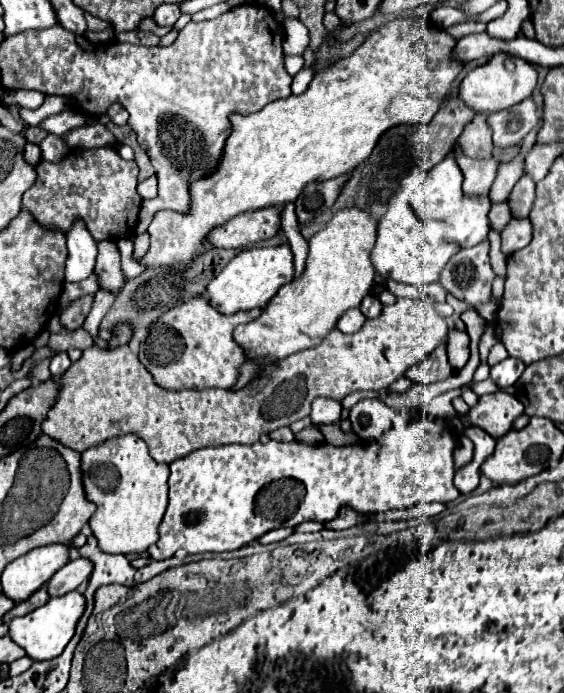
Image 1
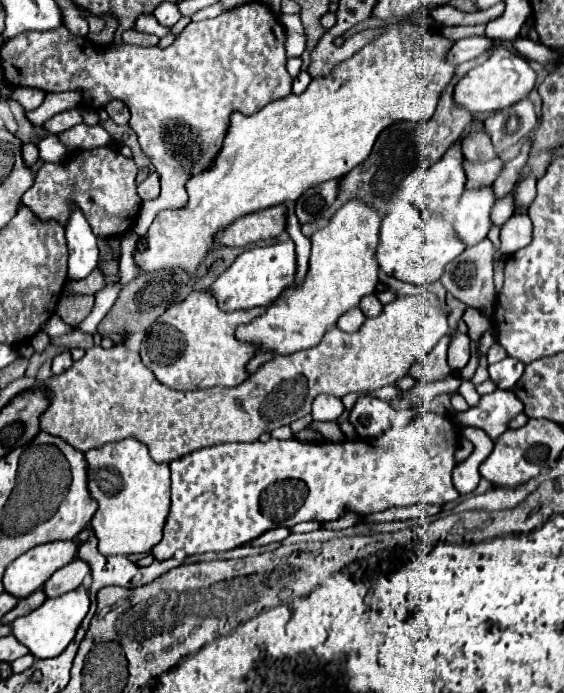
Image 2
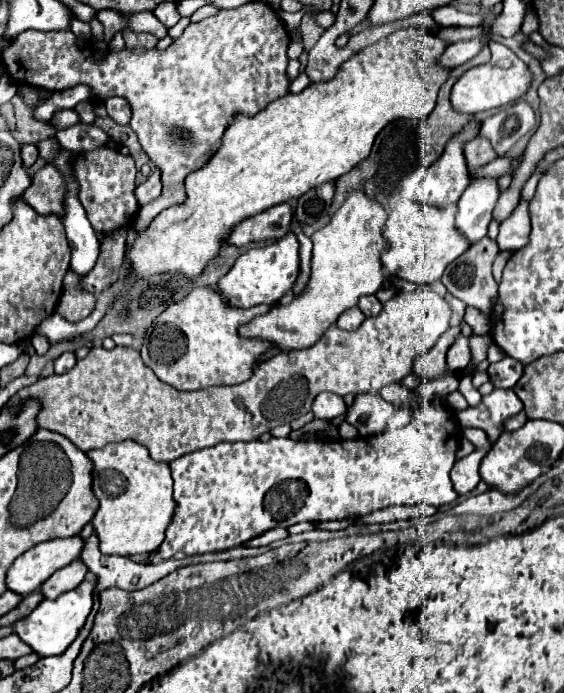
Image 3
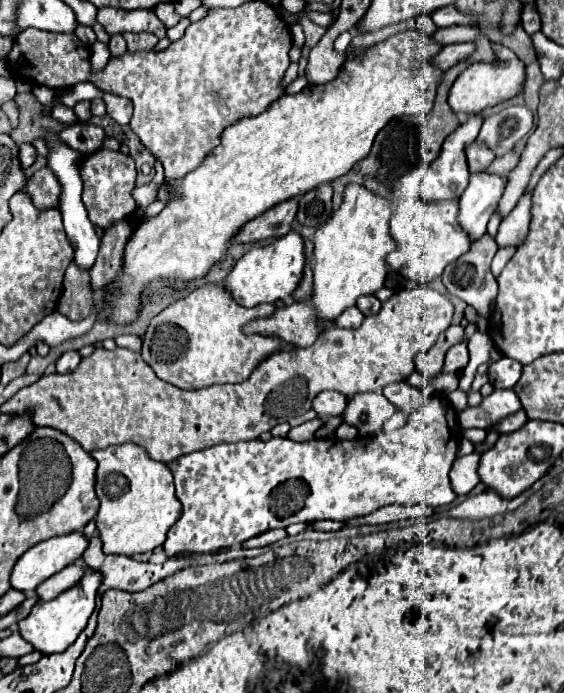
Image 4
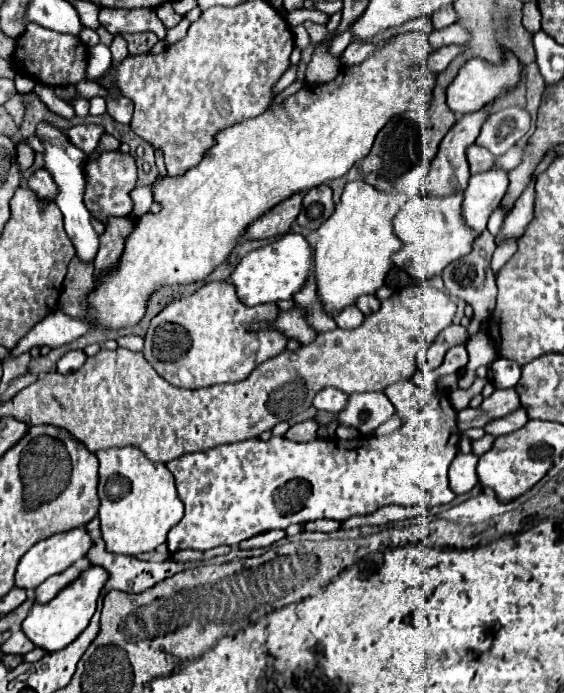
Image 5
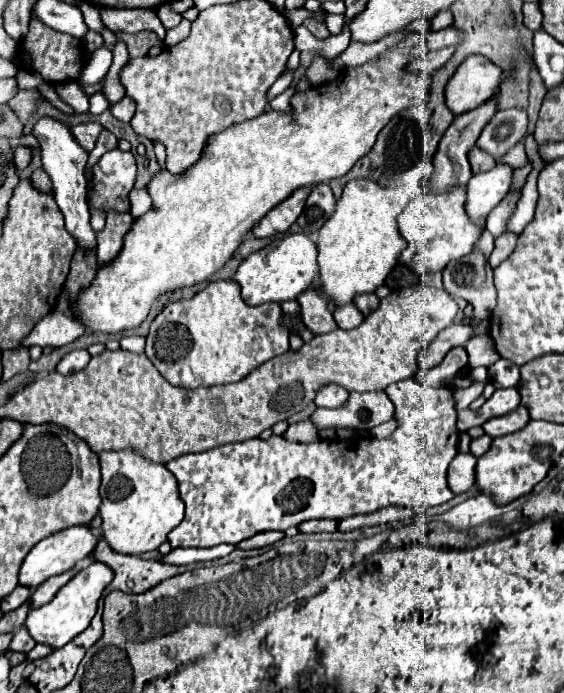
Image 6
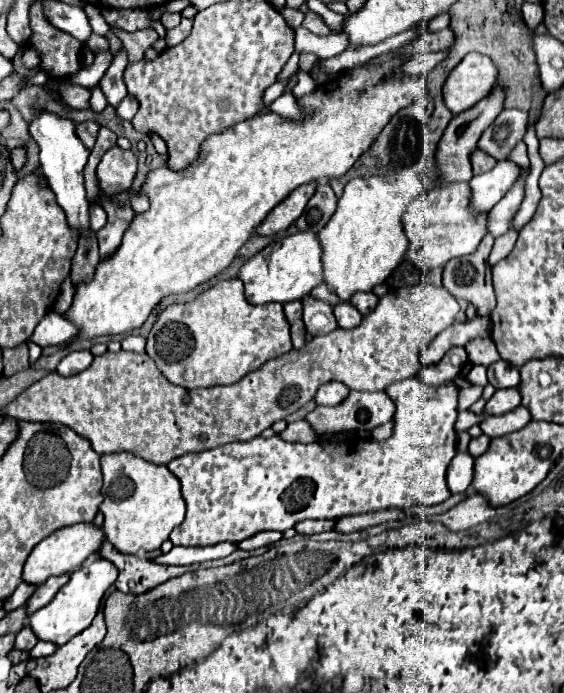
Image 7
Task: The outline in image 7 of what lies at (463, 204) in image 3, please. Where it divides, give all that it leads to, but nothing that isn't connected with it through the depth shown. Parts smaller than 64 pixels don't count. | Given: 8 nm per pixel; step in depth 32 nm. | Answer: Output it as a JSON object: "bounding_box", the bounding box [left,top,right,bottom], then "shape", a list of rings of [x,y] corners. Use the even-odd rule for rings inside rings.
{"bounding_box":[468,160,522,212],"shape":[[[510,160],[498,162],[490,172],[474,176],[468,184],[472,188],[472,208],[478,212],[492,210],[502,196],[512,188],[522,168]]]}

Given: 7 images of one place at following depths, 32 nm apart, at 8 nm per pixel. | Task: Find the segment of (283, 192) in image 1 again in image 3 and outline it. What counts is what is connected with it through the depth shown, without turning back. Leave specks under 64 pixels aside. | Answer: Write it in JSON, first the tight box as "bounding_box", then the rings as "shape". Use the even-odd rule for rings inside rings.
{"bounding_box":[126,28,448,284],"shape":[[[420,28],[398,30],[346,60],[332,80],[310,84],[300,94],[286,94],[284,98],[270,102],[264,112],[258,112],[252,118],[236,116],[222,136],[222,146],[210,156],[204,168],[186,176],[186,200],[162,210],[146,230],[136,234],[134,244],[128,246],[126,256],[132,274],[128,284],[136,284],[156,274],[182,274],[186,278],[200,276],[208,262],[220,254],[222,246],[226,246],[228,232],[240,224],[240,220],[256,216],[286,200],[296,200],[304,192],[350,172],[370,154],[376,134],[388,122],[396,118],[428,118],[434,110],[440,86],[448,78],[448,70],[438,66],[438,56],[446,46],[446,42]]]}

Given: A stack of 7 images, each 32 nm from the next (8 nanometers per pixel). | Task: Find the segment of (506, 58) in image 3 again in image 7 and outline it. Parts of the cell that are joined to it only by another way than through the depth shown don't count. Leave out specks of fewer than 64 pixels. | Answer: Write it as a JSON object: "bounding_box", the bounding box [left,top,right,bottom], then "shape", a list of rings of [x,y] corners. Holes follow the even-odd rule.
{"bounding_box":[444,52,498,114],"shape":[[[470,52],[464,60],[448,74],[444,82],[444,104],[452,114],[460,114],[474,106],[478,100],[490,94],[498,70],[494,62],[478,52]]]}

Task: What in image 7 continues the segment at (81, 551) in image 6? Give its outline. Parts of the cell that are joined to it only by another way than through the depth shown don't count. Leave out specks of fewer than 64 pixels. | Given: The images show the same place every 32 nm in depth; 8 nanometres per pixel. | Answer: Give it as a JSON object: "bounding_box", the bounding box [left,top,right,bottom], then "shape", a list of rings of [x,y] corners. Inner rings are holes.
{"bounding_box":[24,522,104,584],"shape":[[[92,522],[88,524],[72,524],[68,528],[60,528],[56,532],[52,532],[48,538],[44,538],[40,544],[36,544],[36,548],[32,550],[32,554],[28,556],[26,564],[24,564],[24,582],[30,584],[42,584],[46,582],[50,576],[62,576],[62,574],[70,574],[74,572],[90,554],[98,552],[100,544],[104,542],[104,530]]]}

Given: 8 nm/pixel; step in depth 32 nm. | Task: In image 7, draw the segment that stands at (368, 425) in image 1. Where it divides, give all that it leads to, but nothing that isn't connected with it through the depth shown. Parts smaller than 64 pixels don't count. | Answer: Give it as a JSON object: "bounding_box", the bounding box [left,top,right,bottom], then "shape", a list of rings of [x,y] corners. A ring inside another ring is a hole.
{"bounding_box":[304,390,394,434],"shape":[[[352,390],[346,400],[342,400],[338,406],[316,406],[308,416],[304,418],[316,434],[338,434],[338,432],[364,432],[374,430],[376,426],[382,426],[390,422],[394,416],[394,404],[388,398],[386,392],[356,392]]]}

